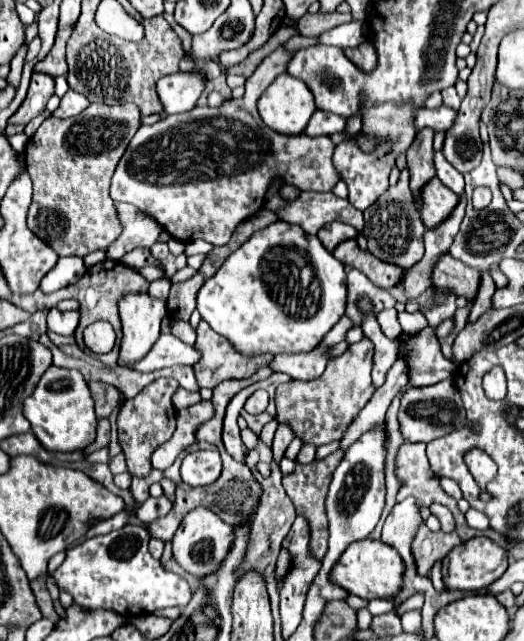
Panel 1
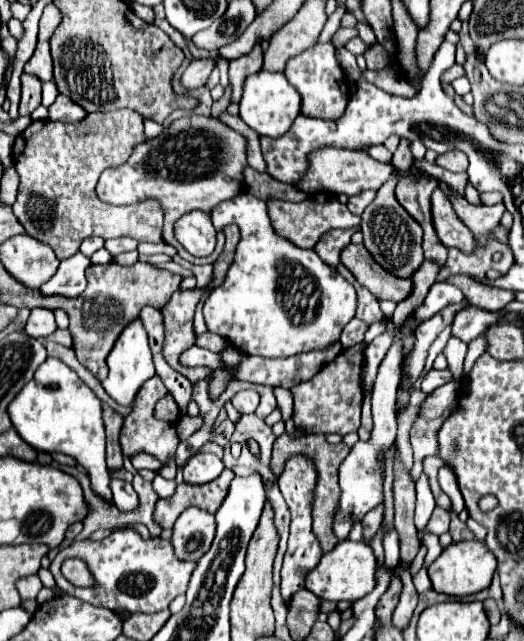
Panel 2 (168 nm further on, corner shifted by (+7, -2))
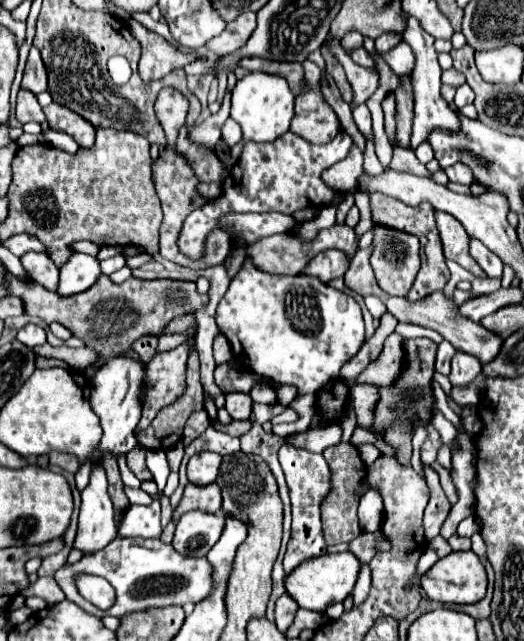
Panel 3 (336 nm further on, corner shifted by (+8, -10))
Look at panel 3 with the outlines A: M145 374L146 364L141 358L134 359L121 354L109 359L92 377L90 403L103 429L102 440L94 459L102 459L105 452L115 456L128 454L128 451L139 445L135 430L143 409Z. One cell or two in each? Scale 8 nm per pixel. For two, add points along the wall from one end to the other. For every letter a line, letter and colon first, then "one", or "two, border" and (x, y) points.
A: one

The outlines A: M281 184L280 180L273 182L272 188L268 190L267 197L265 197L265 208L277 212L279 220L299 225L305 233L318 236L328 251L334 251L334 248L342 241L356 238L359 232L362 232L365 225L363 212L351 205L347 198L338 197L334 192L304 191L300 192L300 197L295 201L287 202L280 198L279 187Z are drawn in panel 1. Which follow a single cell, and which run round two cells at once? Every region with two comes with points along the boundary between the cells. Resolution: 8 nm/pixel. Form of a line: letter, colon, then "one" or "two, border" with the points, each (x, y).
A: two, border (359, 231), (349, 223), (331, 220), (317, 232), (317, 235)

